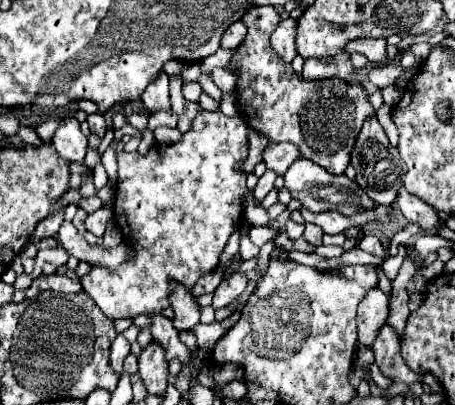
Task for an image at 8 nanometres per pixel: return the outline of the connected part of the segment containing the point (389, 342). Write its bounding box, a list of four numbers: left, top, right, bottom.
[371,323,421,385]

